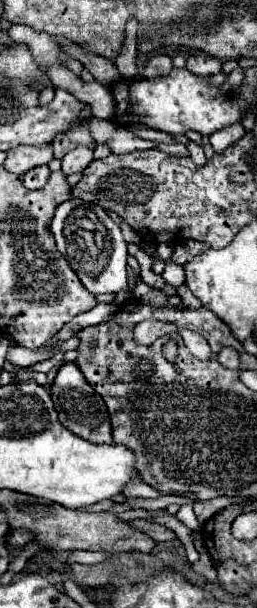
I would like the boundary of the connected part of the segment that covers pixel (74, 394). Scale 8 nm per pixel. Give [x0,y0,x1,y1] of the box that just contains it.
[52,362,112,444]

